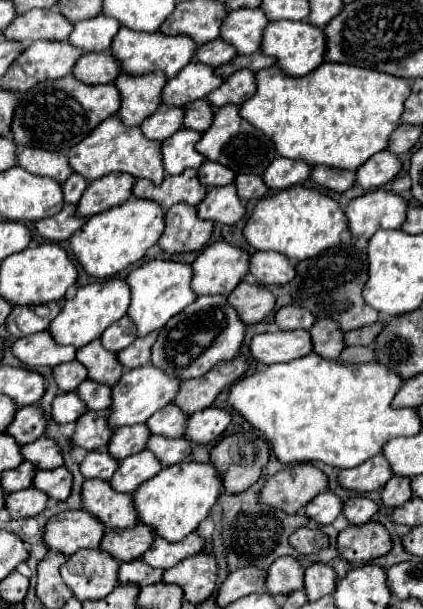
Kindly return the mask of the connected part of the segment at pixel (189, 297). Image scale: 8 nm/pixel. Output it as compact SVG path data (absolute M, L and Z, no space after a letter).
M152 260L134 268L128 274L126 284L130 286L132 300L126 314L130 320L134 320L138 336L146 336L154 330L160 330L174 314L182 312L196 300L196 294L190 288L190 278L192 278L190 264L180 264L172 260Z

